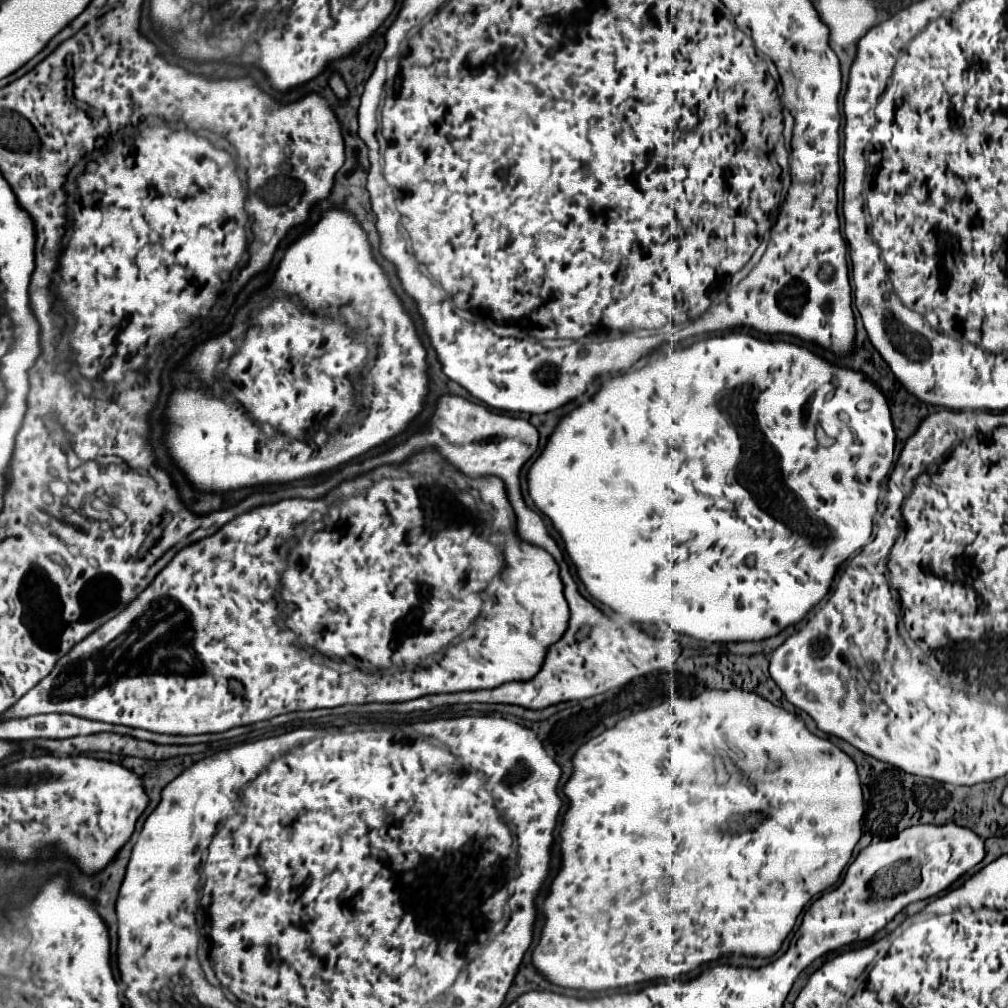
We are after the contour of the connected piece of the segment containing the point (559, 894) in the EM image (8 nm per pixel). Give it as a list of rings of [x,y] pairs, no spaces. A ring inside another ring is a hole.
[[[727,690],[727,692],[705,692],[697,698],[669,698],[665,700],[663,704],[655,706],[655,708],[649,708],[649,710],[641,710],[637,714],[631,714],[627,718],[623,718],[623,722],[617,722],[613,728],[605,730],[603,734],[599,734],[597,738],[591,738],[587,744],[583,744],[575,758],[573,758],[573,774],[571,778],[567,780],[565,784],[565,794],[571,802],[565,818],[563,818],[563,830],[561,830],[561,856],[563,856],[563,864],[561,864],[561,872],[557,874],[557,878],[553,880],[551,884],[551,892],[543,904],[543,910],[545,910],[545,926],[543,926],[543,934],[541,934],[541,940],[537,944],[537,948],[533,950],[533,964],[535,968],[545,974],[545,978],[553,984],[559,984],[559,986],[565,986],[565,988],[583,988],[589,995],[593,995],[595,998],[599,994],[606,993],[608,990],[616,988],[623,988],[623,986],[630,986],[637,984],[637,982],[643,982],[643,980],[657,980],[657,979],[675,979],[679,978],[681,974],[687,974],[691,972],[693,968],[697,968],[699,964],[703,962],[713,962],[717,960],[719,956],[723,954],[731,954],[731,952],[737,952],[737,954],[743,954],[743,956],[753,956],[753,958],[765,958],[765,956],[771,956],[775,954],[779,948],[781,948],[781,942],[787,938],[787,934],[793,930],[795,926],[795,920],[797,916],[801,914],[801,910],[805,908],[805,904],[819,892],[823,892],[825,888],[833,886],[839,876],[841,876],[841,870],[845,868],[845,864],[849,862],[851,854],[853,854],[853,848],[855,844],[859,842],[859,836],[861,836],[861,816],[863,816],[863,794],[861,794],[861,788],[859,788],[859,776],[857,776],[857,770],[855,770],[855,762],[851,762],[851,758],[841,752],[835,744],[831,744],[829,740],[825,738],[817,738],[815,734],[811,734],[803,720],[799,720],[797,716],[793,716],[791,712],[779,708],[779,706],[773,706],[769,700],[753,694],[753,692],[741,692],[741,690]],[[715,762],[719,766],[719,778],[721,780],[733,780],[733,782],[739,782],[739,784],[731,784],[731,786],[725,786],[725,784],[717,784],[715,782]]]

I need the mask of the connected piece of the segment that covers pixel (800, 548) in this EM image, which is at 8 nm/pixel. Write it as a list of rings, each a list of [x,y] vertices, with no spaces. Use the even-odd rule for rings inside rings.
[[[733,330],[729,334],[721,334],[721,336],[711,336],[711,338],[703,338],[703,340],[697,340],[695,344],[687,346],[687,348],[679,348],[679,346],[671,346],[665,344],[665,348],[659,348],[657,352],[653,352],[647,362],[641,366],[641,368],[631,368],[631,370],[625,370],[621,374],[615,374],[611,378],[607,378],[601,388],[589,398],[585,400],[583,404],[579,404],[575,410],[571,410],[567,416],[563,416],[559,420],[559,424],[555,426],[547,446],[543,448],[543,452],[539,454],[539,458],[533,462],[529,474],[527,474],[527,486],[529,486],[529,496],[533,500],[533,504],[545,514],[551,518],[553,526],[557,528],[557,532],[561,534],[563,542],[565,542],[565,550],[571,558],[571,562],[575,564],[577,568],[577,576],[581,578],[581,582],[585,584],[587,592],[597,600],[601,602],[603,606],[607,606],[611,612],[615,612],[617,616],[625,618],[627,622],[639,622],[639,624],[667,624],[671,626],[673,632],[679,632],[679,634],[685,634],[689,638],[695,638],[695,640],[705,640],[705,642],[759,642],[759,640],[767,640],[767,638],[773,638],[777,636],[779,632],[783,632],[787,626],[795,626],[799,624],[807,612],[811,608],[815,608],[831,590],[831,582],[835,578],[835,572],[837,568],[847,560],[847,558],[853,558],[855,552],[859,548],[863,548],[867,544],[867,540],[871,538],[873,534],[873,520],[875,520],[875,514],[879,510],[877,502],[881,498],[881,484],[883,480],[887,478],[891,466],[893,466],[893,460],[895,460],[895,444],[897,444],[897,432],[895,432],[895,426],[893,426],[893,418],[891,418],[891,410],[889,410],[889,400],[887,396],[883,394],[883,390],[867,376],[863,374],[861,370],[851,370],[851,368],[843,368],[843,366],[837,366],[835,362],[831,360],[825,360],[823,356],[819,356],[817,352],[813,352],[811,348],[803,346],[803,344],[795,344],[795,342],[785,342],[785,340],[757,340],[753,334],[747,334],[743,330]],[[861,402],[867,402],[867,408],[859,406]],[[817,428],[825,430],[829,436],[835,434],[835,444],[825,448],[821,446],[819,438],[817,438]]]

